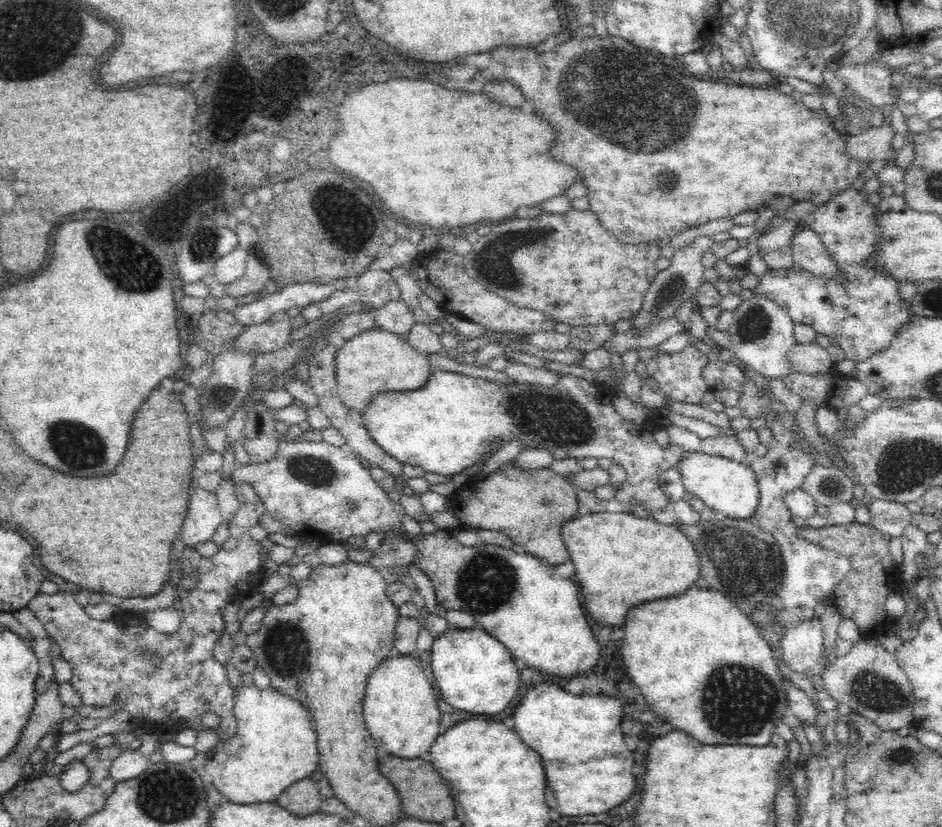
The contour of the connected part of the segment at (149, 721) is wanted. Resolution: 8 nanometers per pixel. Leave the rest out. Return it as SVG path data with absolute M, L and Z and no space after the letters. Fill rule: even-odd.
M240 481L235 486L235 493L240 503L238 512L229 522L229 538L210 558L200 558L195 549L186 547L182 556L182 578L198 571L198 581L192 590L181 590L178 596L182 600L181 611L183 614L180 626L172 634L160 634L150 625L136 624L136 618L126 620L116 620L114 618L108 622L101 622L90 618L85 608L78 605L70 591L60 590L54 594L39 592L27 604L28 610L34 612L42 622L47 633L61 648L61 657L71 666L72 678L70 683L76 688L81 696L84 706L106 706L114 702L121 701L122 710L130 713L136 719L138 726L152 727L157 732L173 732L181 728L180 724L188 722L189 726L197 733L204 726L199 721L199 716L207 711L213 711L221 718L218 728L214 729L221 737L221 741L232 738L237 730L237 722L233 713L234 708L234 689L230 686L228 675L226 675L225 665L219 662L214 656L214 646L218 639L225 632L224 606L229 602L234 592L242 588L248 592L252 586L260 583L266 578L265 568L262 560L269 558L269 549L261 546L260 541L254 540L250 535L250 528L258 524L260 516L266 514L266 507L262 499L254 491L254 487L248 482ZM147 652L162 655L162 660L158 666L153 666L153 662L147 658Z

